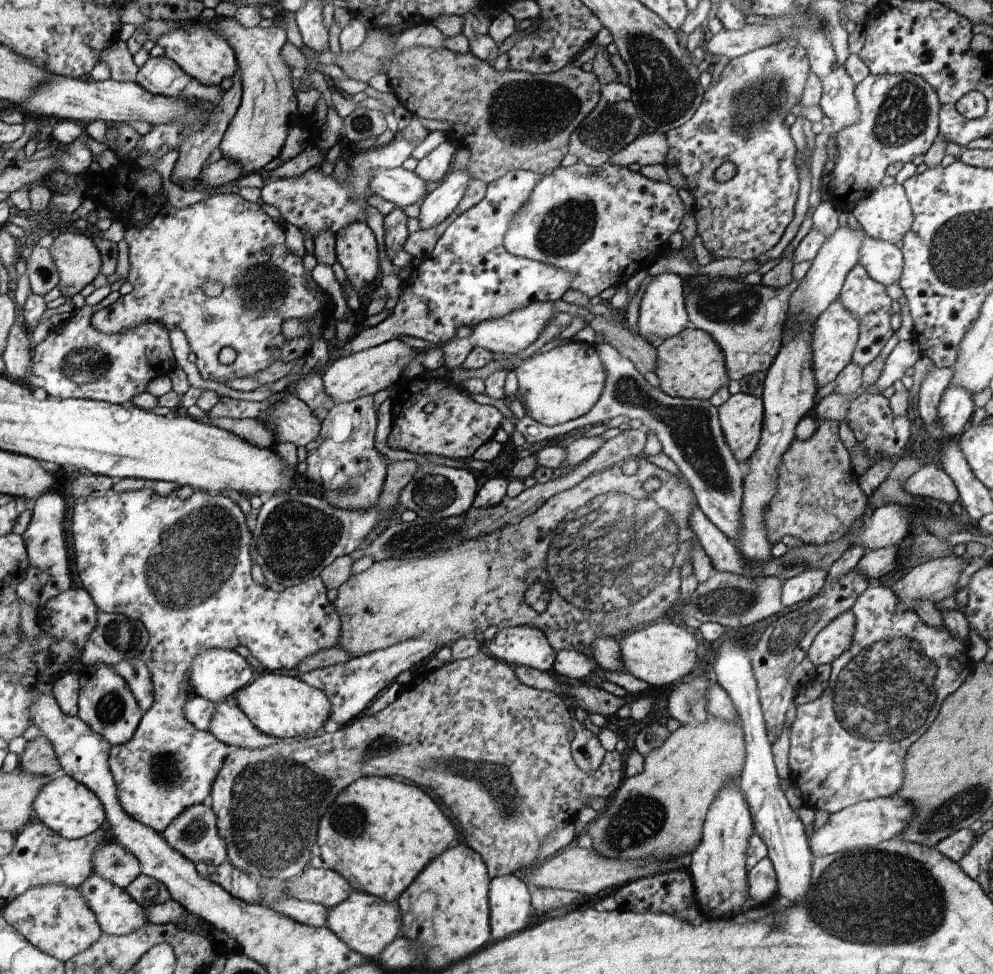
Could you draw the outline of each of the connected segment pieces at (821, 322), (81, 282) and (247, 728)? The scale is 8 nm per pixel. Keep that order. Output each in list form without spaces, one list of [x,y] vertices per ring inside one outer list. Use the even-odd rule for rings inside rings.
[[[838,296],[817,318],[816,328],[812,334],[812,370],[816,376],[818,389],[835,380],[840,371],[852,362],[852,355],[858,346],[859,334],[860,320],[858,320],[858,316],[856,313],[846,310]]]
[[[56,234],[49,251],[59,274],[57,287],[66,298],[82,292],[102,268],[100,252],[88,234]]]
[[[232,699],[216,703],[216,712],[210,720],[208,731],[220,742],[232,747],[266,748],[282,742],[282,738],[268,736],[256,728],[254,722]]]

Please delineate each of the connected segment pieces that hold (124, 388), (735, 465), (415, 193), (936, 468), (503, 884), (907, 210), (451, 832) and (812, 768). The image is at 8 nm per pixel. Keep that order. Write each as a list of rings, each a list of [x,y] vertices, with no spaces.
[[[112,291],[102,302],[94,306],[84,305],[66,324],[52,327],[42,342],[33,346],[30,374],[24,378],[28,386],[44,388],[48,395],[56,398],[79,398],[106,401],[126,405],[134,394],[148,388],[148,382],[164,376],[176,364],[168,330],[158,322],[144,322],[134,330],[120,334],[104,334],[92,326],[92,316],[102,308],[110,306],[121,297]]]
[[[610,343],[595,345],[596,352],[607,370],[607,382],[599,402],[586,415],[574,421],[561,424],[557,429],[536,422],[524,415],[516,420],[515,430],[520,432],[526,443],[544,442],[554,438],[555,434],[564,436],[570,430],[586,424],[597,425],[608,423],[616,416],[628,416],[642,421],[643,429],[658,437],[664,452],[678,467],[680,474],[688,480],[697,504],[704,516],[716,526],[727,539],[736,540],[740,534],[740,516],[742,516],[742,493],[744,465],[739,463],[724,438],[719,423],[718,409],[709,401],[688,398],[674,398],[664,391],[656,390],[636,370],[636,366],[622,356]]]
[[[403,166],[392,169],[377,169],[372,174],[370,190],[382,196],[396,207],[405,209],[410,204],[421,203],[430,191],[430,186],[415,172]]]
[[[926,460],[921,469],[908,478],[904,486],[913,496],[931,497],[935,503],[942,500],[953,504],[959,500],[956,484],[938,461]]]
[[[515,875],[494,877],[488,888],[488,908],[491,909],[490,921],[493,940],[500,940],[524,930],[530,922],[530,892],[526,884]]]
[[[898,183],[877,187],[858,200],[852,212],[866,235],[892,244],[902,240],[914,222],[906,191]]]
[[[362,776],[343,792],[344,796],[338,796],[340,800],[336,800],[336,804],[328,810],[328,816],[320,820],[318,855],[325,868],[341,874],[354,891],[361,890],[388,902],[397,901],[412,880],[430,864],[430,860],[445,852],[458,838],[454,824],[419,785],[407,785],[400,780],[396,782],[390,777]]]
[[[888,584],[868,587],[868,590],[856,600],[856,604],[852,606],[851,611],[856,618],[856,634],[854,634],[854,640],[852,640],[850,648],[831,664],[831,675],[823,693],[812,702],[797,705],[796,719],[792,723],[790,731],[790,778],[800,788],[804,805],[815,810],[826,810],[830,815],[862,801],[896,795],[896,792],[902,788],[902,781],[904,780],[904,762],[902,760],[906,758],[906,750],[910,748],[910,744],[914,744],[918,740],[918,734],[924,734],[930,728],[930,724],[934,722],[934,718],[940,712],[942,700],[962,686],[974,667],[967,654],[967,644],[965,642],[960,642],[958,638],[954,638],[950,634],[950,630],[945,628],[944,625],[942,628],[928,626],[916,614],[915,610],[902,610],[896,594]]]

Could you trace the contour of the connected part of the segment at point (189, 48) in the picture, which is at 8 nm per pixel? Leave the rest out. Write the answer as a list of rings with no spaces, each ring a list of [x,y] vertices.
[[[205,8],[199,14],[200,20],[198,22],[194,22],[190,26],[182,26],[178,30],[170,30],[170,32],[162,34],[158,38],[158,42],[155,42],[156,45],[164,48],[166,57],[176,61],[176,64],[179,64],[180,68],[183,68],[184,72],[188,73],[188,76],[195,78],[204,86],[220,86],[222,80],[233,78],[236,70],[239,69],[239,59],[232,45],[208,28],[208,22],[214,16],[217,16],[214,9]]]

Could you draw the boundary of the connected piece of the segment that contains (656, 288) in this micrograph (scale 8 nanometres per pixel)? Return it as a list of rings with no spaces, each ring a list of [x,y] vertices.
[[[665,272],[654,276],[652,282],[646,286],[642,300],[640,302],[638,332],[648,342],[660,342],[660,340],[668,340],[672,336],[680,335],[688,328],[688,315],[686,314],[686,300],[684,298],[684,284],[678,278],[678,274]]]

